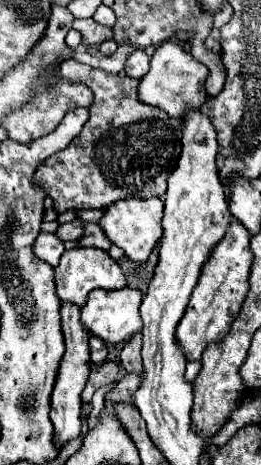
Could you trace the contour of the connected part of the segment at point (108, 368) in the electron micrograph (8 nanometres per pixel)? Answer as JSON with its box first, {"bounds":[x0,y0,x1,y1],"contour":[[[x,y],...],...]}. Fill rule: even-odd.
{"bounds":[81,361,119,405],"contour":[[[107,361],[107,363],[101,365],[101,367],[97,367],[97,365],[91,363],[91,375],[89,375],[89,381],[87,381],[87,385],[85,385],[83,393],[81,393],[83,403],[89,405],[93,393],[95,393],[99,387],[109,385],[109,383],[111,383],[109,377],[117,377],[117,371],[119,371],[119,367],[117,367],[113,361]]]}

